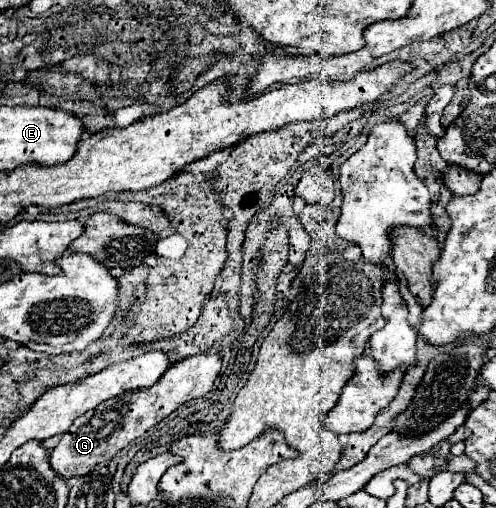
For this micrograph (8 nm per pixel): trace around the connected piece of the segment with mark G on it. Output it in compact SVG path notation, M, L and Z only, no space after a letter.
M212 346L202 354L188 356L172 364L154 386L128 390L120 396L114 396L98 404L96 408L76 418L74 424L68 428L68 432L64 432L60 444L50 454L50 464L60 476L70 478L84 476L86 472L92 472L98 464L108 464L122 448L126 448L132 440L136 440L146 430L156 426L162 418L172 414L180 404L204 396L212 388L220 368L222 368L220 348Z

